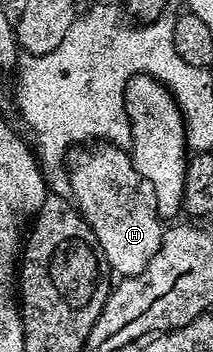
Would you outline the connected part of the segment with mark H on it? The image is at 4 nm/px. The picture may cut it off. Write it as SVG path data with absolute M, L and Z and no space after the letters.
M106 142L79 151L67 168L72 199L95 234L110 269L121 278L138 276L161 248L163 220L157 215L157 199L135 170L128 151Z

